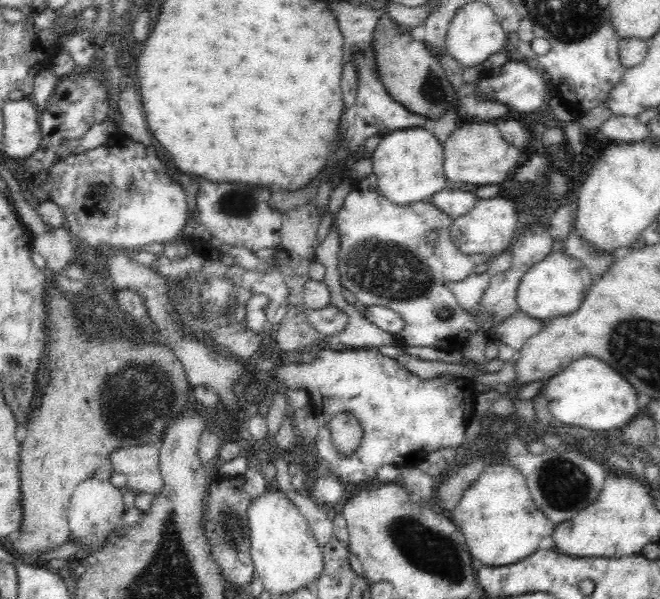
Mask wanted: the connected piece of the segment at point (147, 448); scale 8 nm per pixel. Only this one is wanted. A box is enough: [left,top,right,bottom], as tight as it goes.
[110,444,164,494]

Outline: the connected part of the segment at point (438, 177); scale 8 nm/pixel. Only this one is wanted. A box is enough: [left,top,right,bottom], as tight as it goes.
[369,127,447,206]

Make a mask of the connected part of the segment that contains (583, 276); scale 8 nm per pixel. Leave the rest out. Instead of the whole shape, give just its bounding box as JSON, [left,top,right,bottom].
[516,249,592,323]

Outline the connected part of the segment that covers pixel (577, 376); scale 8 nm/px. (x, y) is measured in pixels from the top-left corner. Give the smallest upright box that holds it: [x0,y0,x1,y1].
[542,356,640,430]

